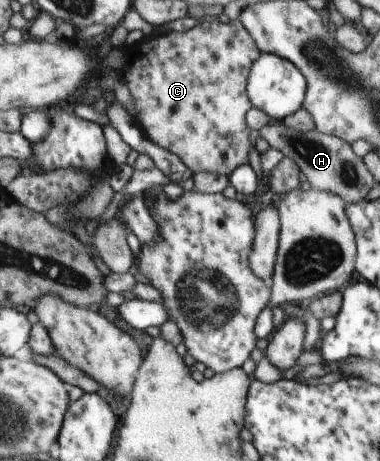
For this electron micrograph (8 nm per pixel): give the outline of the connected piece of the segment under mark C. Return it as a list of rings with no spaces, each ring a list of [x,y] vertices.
[[[237,19],[229,22],[204,20],[185,32],[157,33],[142,38],[125,51],[128,56],[122,78],[134,102],[134,120],[144,138],[174,154],[191,174],[208,172],[229,177],[235,169],[246,165],[248,154],[254,150],[248,140],[250,130],[246,123],[250,106],[253,106],[246,96],[249,69],[261,52]]]

